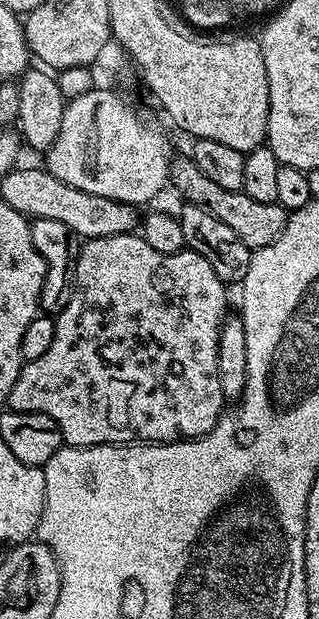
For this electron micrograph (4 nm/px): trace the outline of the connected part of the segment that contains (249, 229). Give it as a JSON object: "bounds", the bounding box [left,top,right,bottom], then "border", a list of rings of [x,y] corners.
{"bounds":[169,157,287,251],"border":[[[174,157],[170,161],[169,182],[185,197],[186,203],[207,208],[211,216],[223,220],[223,224],[230,226],[235,236],[239,236],[239,240],[243,240],[243,244],[247,244],[247,248],[251,251],[271,244],[277,239],[279,232],[283,232],[287,211],[277,201],[271,204],[259,204],[259,200],[251,200],[251,196],[247,196],[241,190],[219,188],[219,184],[214,184],[207,176],[203,176],[203,172],[199,172],[199,168],[195,168],[192,157]]]}

